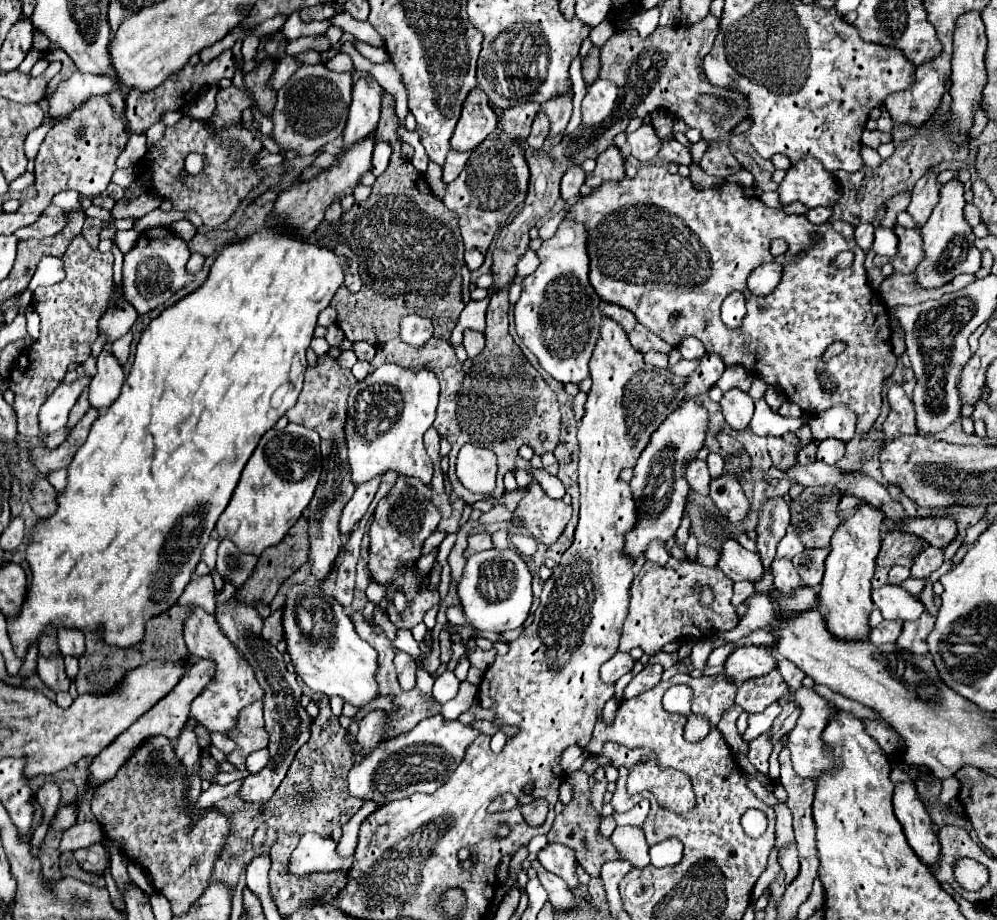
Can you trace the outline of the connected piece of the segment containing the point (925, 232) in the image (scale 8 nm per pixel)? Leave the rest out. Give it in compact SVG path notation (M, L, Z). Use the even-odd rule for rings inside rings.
M955 175L949 183L941 187L939 203L933 209L929 221L925 223L925 229L921 229L923 247L925 247L925 259L921 261L921 267L917 269L917 281L923 287L941 287L949 283L955 275L961 273L977 273L981 269L981 251L975 247L975 235L973 229L963 219L963 183Z

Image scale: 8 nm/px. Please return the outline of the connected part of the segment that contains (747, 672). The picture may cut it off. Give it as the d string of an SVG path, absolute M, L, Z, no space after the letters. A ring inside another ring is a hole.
M741 647L735 649L729 659L725 661L725 675L735 679L735 683L747 681L751 677L767 675L777 667L777 661L773 657L773 647Z

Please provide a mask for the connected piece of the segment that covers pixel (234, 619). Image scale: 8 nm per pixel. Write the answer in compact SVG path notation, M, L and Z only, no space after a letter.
M227 599L217 607L215 617L217 617L221 631L231 639L231 643L241 651L241 655L245 655L245 659L249 661L249 665L253 667L253 671L257 675L257 681L265 689L263 711L265 711L265 729L269 731L269 747L267 749L271 753L271 759L269 759L265 769L261 769L255 775L245 777L245 783L239 791L241 797L249 803L253 803L253 801L265 803L275 793L279 783L283 781L283 777L285 777L295 753L299 751L299 747L305 745L305 741L309 739L313 717L309 717L305 707L301 707L301 703L299 703L301 687L297 683L297 675L287 671L285 659L279 653L279 649L261 635L263 619L257 615L257 611L247 603Z

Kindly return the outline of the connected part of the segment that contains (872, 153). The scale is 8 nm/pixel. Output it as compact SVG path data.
M862 145L861 156L864 161L864 164L872 168L878 167L882 161L877 150L872 149L865 145Z

